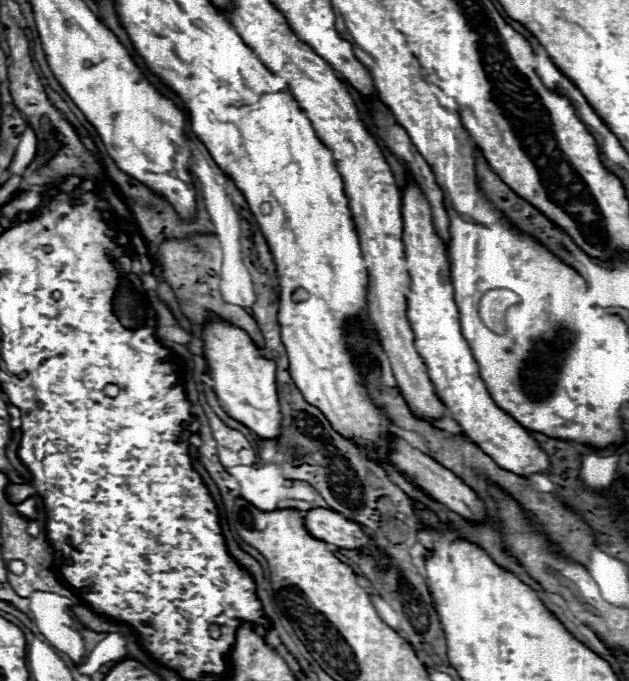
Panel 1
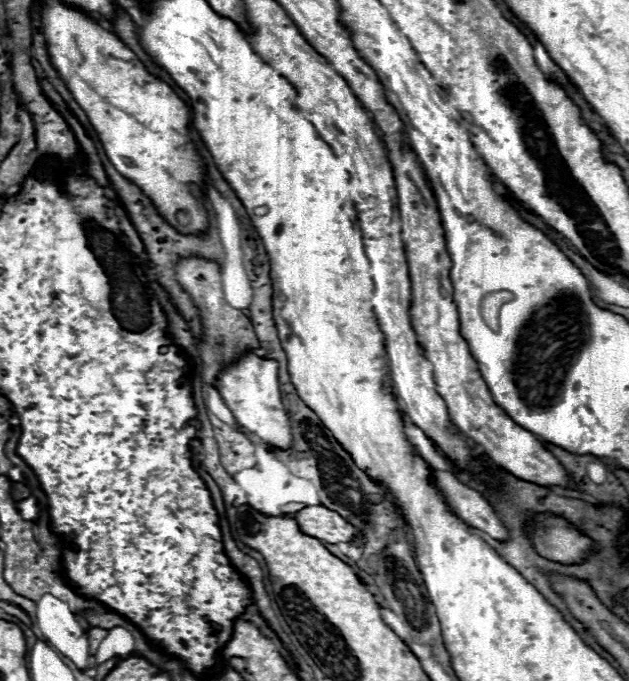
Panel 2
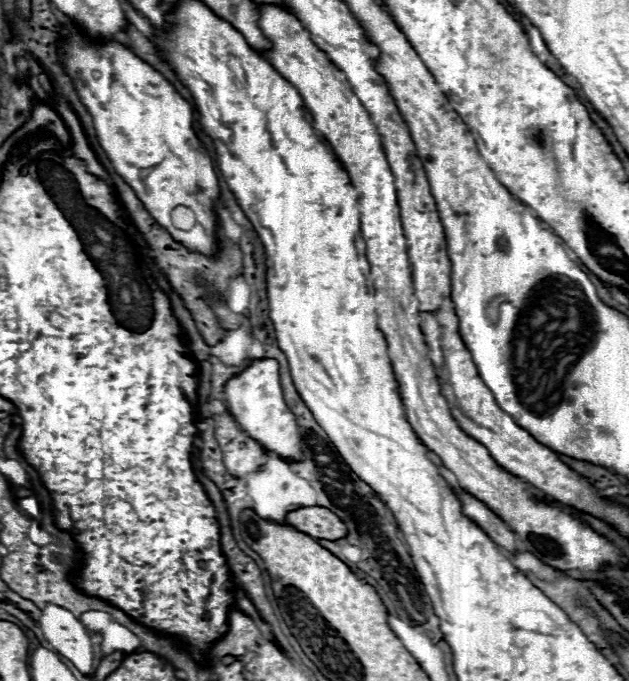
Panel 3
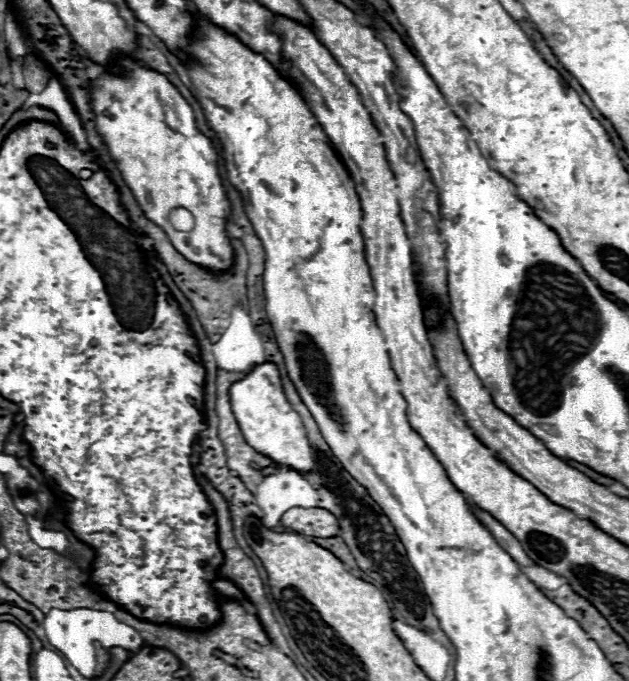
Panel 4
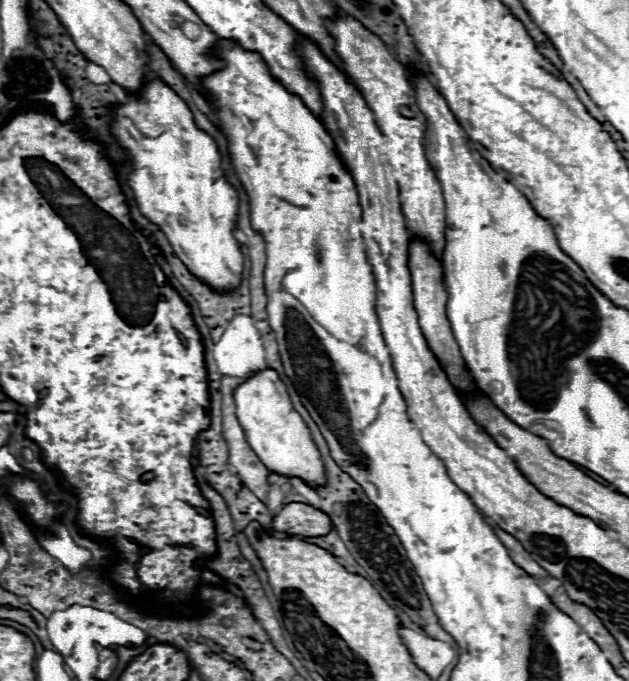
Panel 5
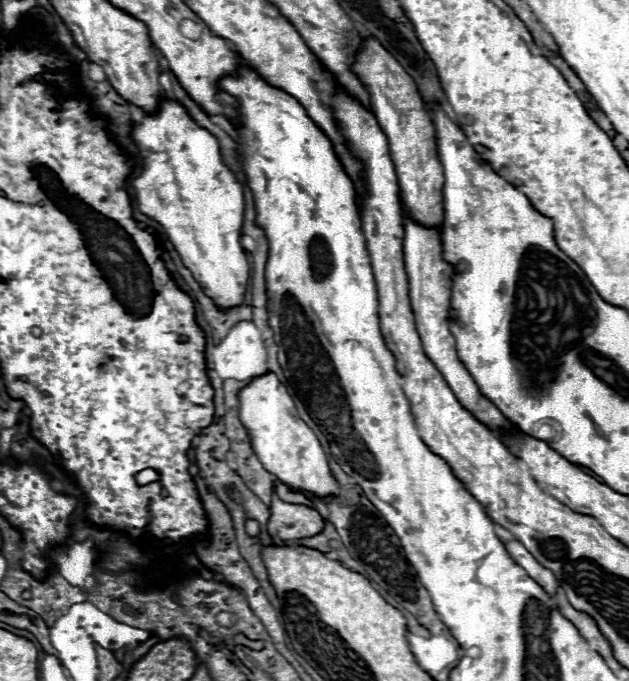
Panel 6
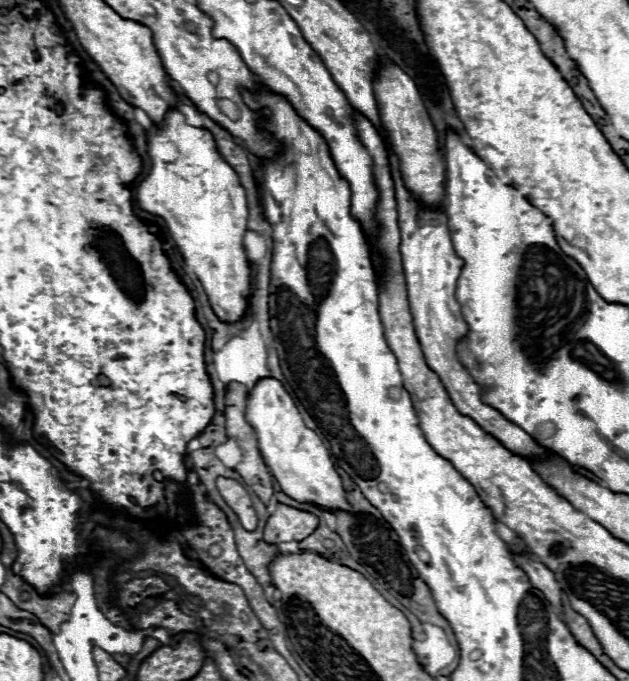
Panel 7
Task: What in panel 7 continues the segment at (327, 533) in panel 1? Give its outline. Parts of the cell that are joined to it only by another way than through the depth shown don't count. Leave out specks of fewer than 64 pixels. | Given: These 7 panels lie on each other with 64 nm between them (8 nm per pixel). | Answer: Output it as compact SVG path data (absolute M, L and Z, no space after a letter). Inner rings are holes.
M278 504L276 512L268 518L264 526L264 542L268 544L280 544L292 540L300 542L308 534L312 534L316 526L318 526L318 518L314 514Z

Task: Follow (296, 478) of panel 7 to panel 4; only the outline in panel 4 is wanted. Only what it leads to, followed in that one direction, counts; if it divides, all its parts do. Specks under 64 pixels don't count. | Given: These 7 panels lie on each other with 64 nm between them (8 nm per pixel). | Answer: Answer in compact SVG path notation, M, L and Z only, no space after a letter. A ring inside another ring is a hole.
M266 362L264 366L256 366L244 380L234 382L230 386L230 402L238 426L246 438L246 442L274 464L286 466L296 472L310 472L316 468L314 450L308 442L302 418L292 410L290 402L286 400L280 372L276 364Z

